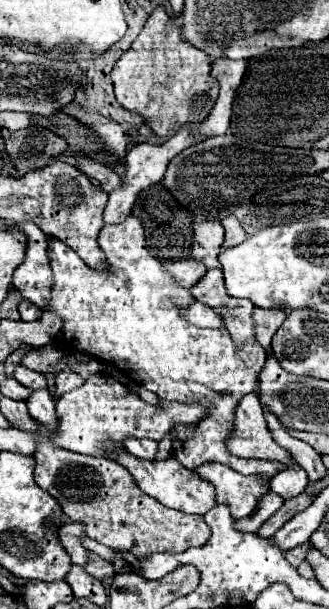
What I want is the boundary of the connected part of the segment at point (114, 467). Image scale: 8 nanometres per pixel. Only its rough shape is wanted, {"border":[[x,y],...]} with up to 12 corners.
{"border":[[37,440],[37,486],[137,558],[211,538],[109,458]]}

